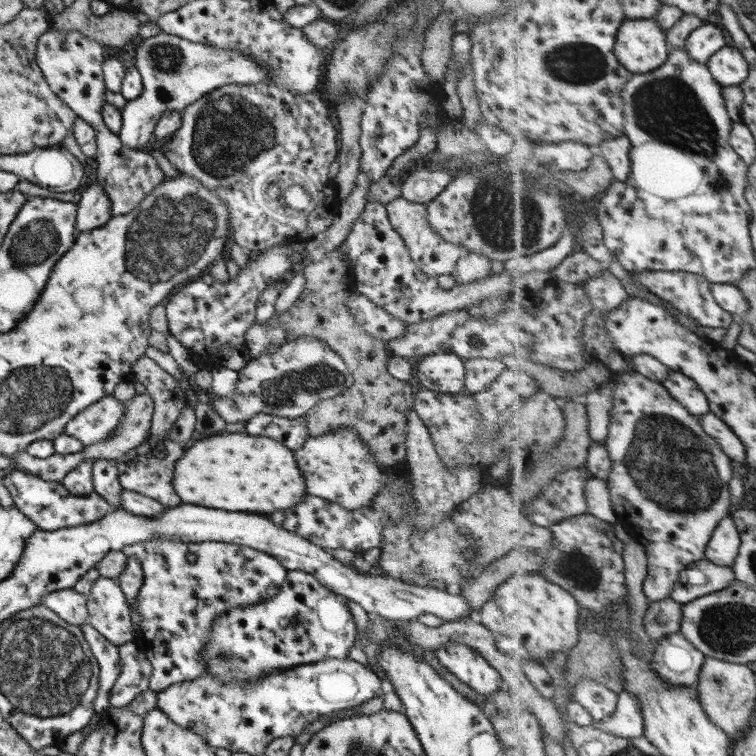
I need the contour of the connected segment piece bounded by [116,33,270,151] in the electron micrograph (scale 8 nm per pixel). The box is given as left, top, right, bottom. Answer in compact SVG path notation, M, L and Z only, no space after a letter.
M164 33L144 38L136 46L134 67L140 74L142 80L142 92L135 100L129 100L120 109L121 124L120 131L116 134L123 146L131 150L148 151L155 144L153 129L158 118L166 111L180 111L188 107L195 100L201 99L212 90L225 85L233 84L270 84L270 76L263 66L258 64L248 56L233 50L232 48L217 48L209 44L197 44L183 40L177 36L170 36Z

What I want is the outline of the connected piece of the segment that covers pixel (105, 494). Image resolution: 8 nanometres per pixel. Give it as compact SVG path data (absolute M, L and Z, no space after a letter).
M113 459L92 462L92 488L109 504L111 511L122 509L121 503L119 503L121 488L117 480Z

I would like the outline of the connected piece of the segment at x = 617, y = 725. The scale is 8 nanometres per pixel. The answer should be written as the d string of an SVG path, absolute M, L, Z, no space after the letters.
M623 692L613 716L601 720L596 726L602 731L621 738L639 738L645 734L643 705L635 693Z

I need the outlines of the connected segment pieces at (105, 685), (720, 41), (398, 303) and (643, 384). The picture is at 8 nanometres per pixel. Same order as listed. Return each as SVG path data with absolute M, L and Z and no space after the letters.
M86 622L79 628L98 665L98 687L92 706L94 713L99 713L109 707L108 692L120 671L118 648Z
M707 23L691 33L685 48L689 56L701 64L708 64L713 55L727 46L727 38L721 29Z
M367 200L364 209L350 226L343 244L352 263L354 290L366 296L398 322L405 325L429 320L443 312L469 307L493 296L499 302L505 294L519 286L523 289L534 281L522 265L501 266L487 277L467 284L438 286L436 277L421 272L407 254L404 242L393 231L387 218L385 204Z
M639 372L615 373L615 378L614 407L609 437L605 442L613 466L607 480L608 487L619 522L633 532L635 540L646 548L648 576L644 582L645 594L651 601L660 601L671 596L673 587L680 581L681 572L706 558L708 544L716 528L733 513L729 511L732 506L729 488L734 477L732 459L719 442L705 432L699 416L689 412L663 383Z

